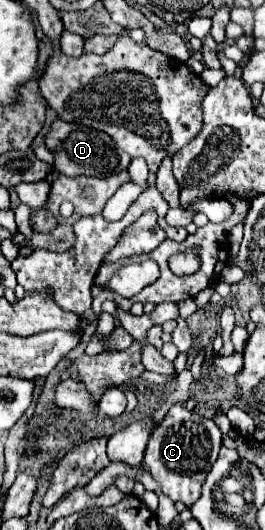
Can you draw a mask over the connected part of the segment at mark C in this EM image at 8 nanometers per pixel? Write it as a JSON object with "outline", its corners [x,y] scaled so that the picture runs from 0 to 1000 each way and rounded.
{"outline":[[[664,760],[626,779],[619,794],[581,809],[551,843],[543,874],[528,874],[513,889],[558,889],[589,904],[619,934],[717,957],[755,938],[755,915],[823,862],[823,851],[838,843],[830,825],[838,817],[800,791],[755,787],[747,779],[709,775],[679,760]]]}

